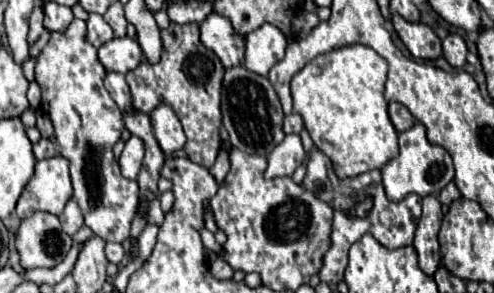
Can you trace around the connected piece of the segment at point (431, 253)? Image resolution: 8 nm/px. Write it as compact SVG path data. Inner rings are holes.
M425 196L423 216L415 230L413 248L417 252L419 266L427 276L433 276L441 264L441 252L439 252L439 242L437 242L441 218L443 218L443 212L441 212L439 200L435 196Z

